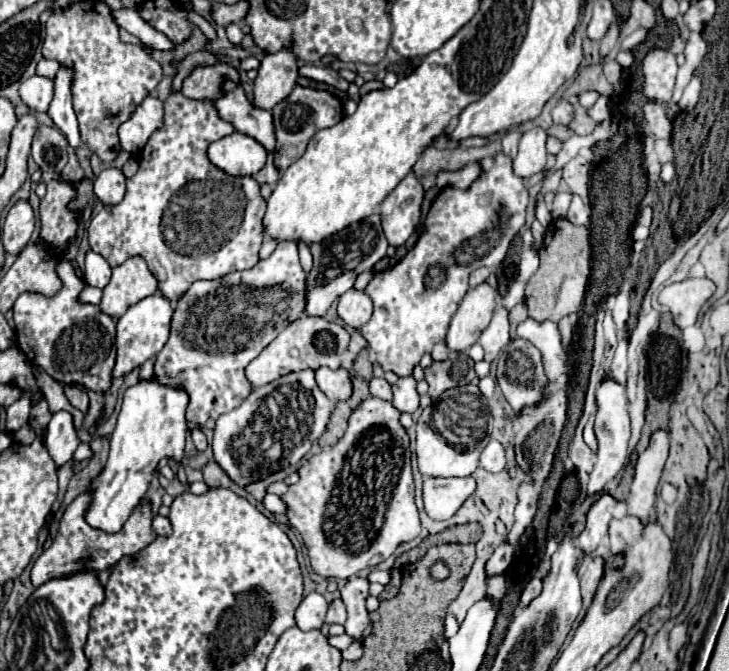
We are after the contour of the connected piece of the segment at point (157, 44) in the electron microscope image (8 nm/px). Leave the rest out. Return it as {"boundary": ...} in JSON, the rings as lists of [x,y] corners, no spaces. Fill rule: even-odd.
{"boundary":[[[121,8],[121,10],[113,12],[113,18],[121,28],[125,28],[133,36],[137,36],[145,46],[151,46],[157,50],[173,50],[173,46],[175,46],[173,42],[169,42],[169,38],[165,38],[165,34],[161,34],[149,22],[145,22],[137,10]]]}

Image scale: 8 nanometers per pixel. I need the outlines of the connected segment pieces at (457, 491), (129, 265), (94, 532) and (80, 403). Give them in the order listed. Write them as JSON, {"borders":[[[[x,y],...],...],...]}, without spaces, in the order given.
{"borders":[[[[473,476],[469,478],[423,478],[425,512],[433,520],[449,520],[473,492],[475,492]]],[[[129,258],[121,266],[113,268],[113,276],[109,284],[103,288],[101,298],[101,312],[119,318],[127,312],[129,306],[137,304],[139,300],[153,296],[157,292],[157,280],[149,274],[143,258]]],[[[83,492],[65,508],[65,514],[63,514],[61,524],[59,524],[59,532],[57,532],[51,548],[45,550],[37,558],[37,562],[33,564],[31,582],[33,582],[35,588],[49,582],[49,580],[53,580],[53,578],[67,578],[67,576],[73,576],[73,574],[85,572],[85,570],[93,570],[93,572],[109,570],[123,556],[137,554],[139,550],[143,550],[145,546],[149,546],[157,538],[155,532],[151,530],[153,512],[151,512],[151,502],[147,498],[143,498],[139,502],[139,506],[131,512],[129,520],[125,522],[125,526],[115,534],[107,534],[107,532],[97,530],[97,528],[93,528],[85,522],[85,512],[87,512],[91,500],[93,500],[93,494]]],[[[79,384],[65,386],[65,396],[67,396],[67,400],[69,400],[75,408],[79,408],[79,410],[84,413],[87,411],[89,406],[89,398],[87,390],[85,390],[83,386],[79,386]]]]}

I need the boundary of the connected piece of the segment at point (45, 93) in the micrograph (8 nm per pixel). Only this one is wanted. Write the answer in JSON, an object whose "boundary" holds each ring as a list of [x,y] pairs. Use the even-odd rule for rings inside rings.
{"boundary":[[[33,76],[21,84],[19,96],[23,104],[29,106],[29,110],[47,112],[49,102],[53,98],[53,80],[43,76]]]}

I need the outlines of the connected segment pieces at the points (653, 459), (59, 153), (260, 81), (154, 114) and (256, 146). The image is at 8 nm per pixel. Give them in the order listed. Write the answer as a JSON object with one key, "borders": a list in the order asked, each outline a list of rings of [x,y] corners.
{"borders":[[[[659,430],[651,436],[651,442],[643,454],[639,454],[635,466],[635,480],[631,484],[631,494],[627,498],[627,514],[641,520],[641,524],[655,522],[655,490],[667,460],[669,434]]],[[[39,126],[33,138],[31,156],[43,172],[61,172],[67,164],[69,144],[57,128]]],[[[281,48],[275,54],[265,54],[255,78],[255,106],[273,110],[295,88],[299,78],[297,54],[293,48]]],[[[147,96],[129,116],[127,122],[123,122],[119,126],[119,140],[121,140],[121,148],[137,154],[143,150],[145,142],[149,140],[149,136],[161,128],[163,122],[163,102],[157,98]]],[[[233,132],[209,146],[209,160],[231,176],[253,176],[265,166],[267,150],[253,138]]]]}

